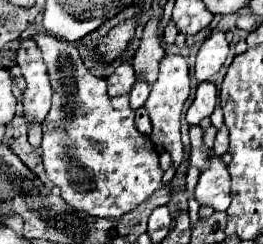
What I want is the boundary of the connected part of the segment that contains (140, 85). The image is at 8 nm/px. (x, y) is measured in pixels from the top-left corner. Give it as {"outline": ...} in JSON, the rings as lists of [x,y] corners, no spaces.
{"outline":[[[137,76],[137,80],[135,80],[135,84],[133,84],[133,88],[131,88],[131,92],[129,92],[129,98],[131,98],[131,108],[133,110],[137,110],[137,108],[141,108],[143,104],[145,104],[145,98],[149,96],[149,82],[145,82],[145,78],[141,78],[141,76]]]}

